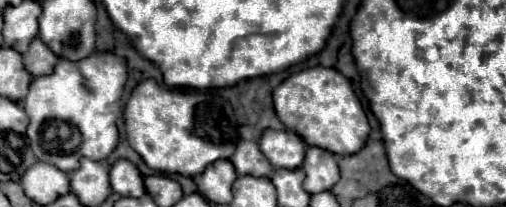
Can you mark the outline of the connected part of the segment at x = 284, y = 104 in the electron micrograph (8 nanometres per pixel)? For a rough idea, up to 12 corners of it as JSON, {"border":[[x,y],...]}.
{"border":[[313,67],[273,91],[307,145],[357,153],[371,131],[349,79]]}

